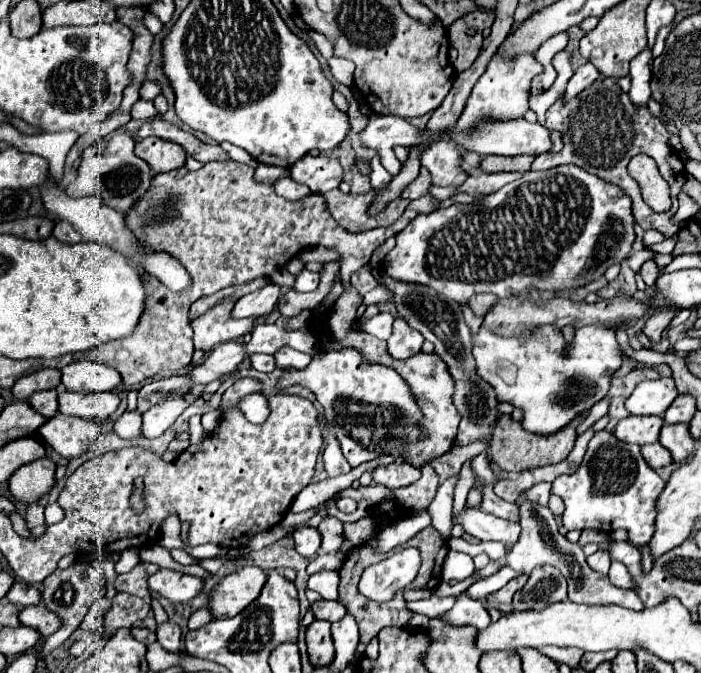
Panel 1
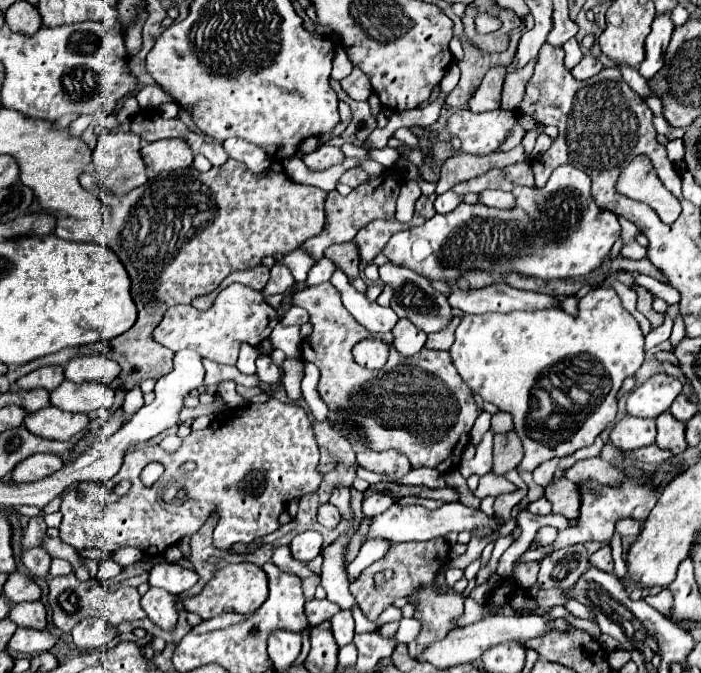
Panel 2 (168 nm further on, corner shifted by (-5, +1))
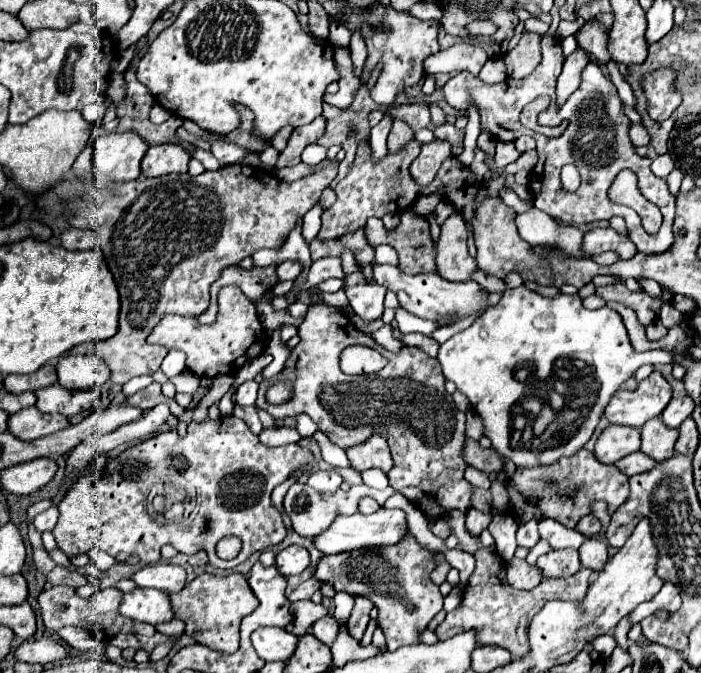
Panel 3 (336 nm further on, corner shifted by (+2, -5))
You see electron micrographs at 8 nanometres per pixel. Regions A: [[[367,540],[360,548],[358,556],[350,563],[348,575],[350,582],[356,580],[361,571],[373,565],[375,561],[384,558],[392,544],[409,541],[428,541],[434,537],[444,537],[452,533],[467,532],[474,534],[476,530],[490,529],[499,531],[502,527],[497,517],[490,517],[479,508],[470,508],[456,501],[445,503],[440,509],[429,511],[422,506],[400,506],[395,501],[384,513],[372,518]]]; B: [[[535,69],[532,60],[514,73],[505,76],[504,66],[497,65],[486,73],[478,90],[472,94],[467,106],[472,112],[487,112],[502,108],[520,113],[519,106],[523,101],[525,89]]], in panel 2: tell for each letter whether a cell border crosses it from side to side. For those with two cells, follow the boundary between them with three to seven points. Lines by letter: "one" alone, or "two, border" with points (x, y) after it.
A: two, border (367, 538), (379, 536), (387, 538), (392, 543)
B: two, border (505, 76), (500, 93), (501, 107)

